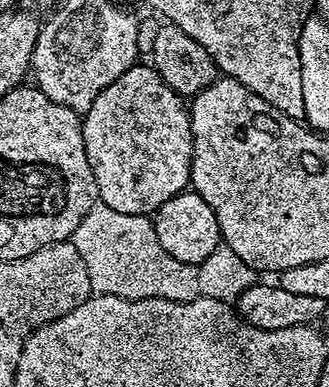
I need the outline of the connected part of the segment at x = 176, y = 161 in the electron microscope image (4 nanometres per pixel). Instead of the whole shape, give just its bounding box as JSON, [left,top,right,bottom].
[82,62,191,216]

